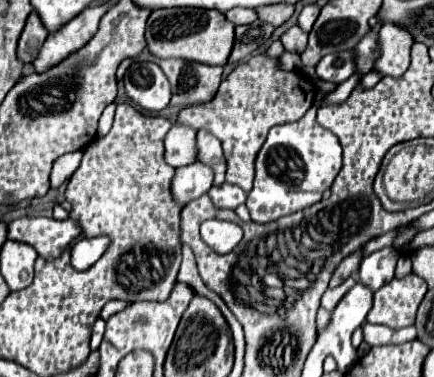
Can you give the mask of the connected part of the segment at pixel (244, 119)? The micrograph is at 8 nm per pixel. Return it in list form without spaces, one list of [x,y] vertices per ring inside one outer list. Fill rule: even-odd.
[[[254,55],[246,63],[236,65],[236,69],[222,81],[216,95],[224,95],[224,99],[214,97],[206,105],[188,107],[178,115],[178,121],[194,129],[210,129],[222,139],[228,163],[226,183],[238,185],[248,193],[254,179],[254,159],[266,141],[268,129],[280,123],[298,121],[314,103],[316,85],[298,71],[280,71],[278,59]]]

